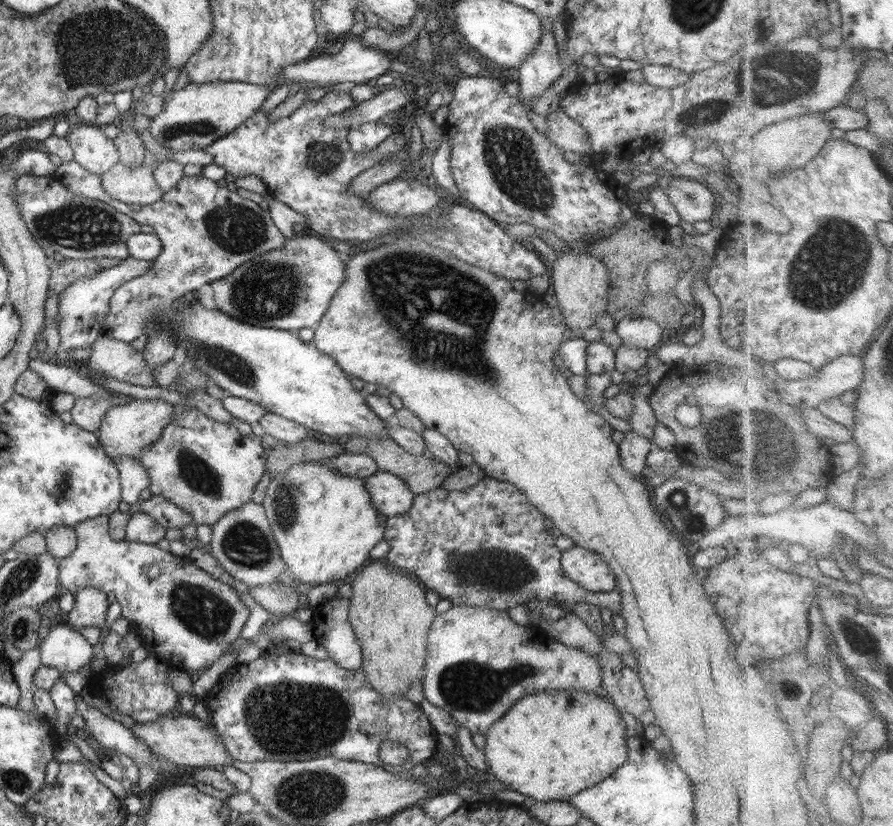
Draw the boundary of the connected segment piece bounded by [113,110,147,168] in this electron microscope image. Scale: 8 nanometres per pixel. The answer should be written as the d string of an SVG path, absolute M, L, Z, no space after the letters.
M129 110L121 117L120 128L122 132L118 137L113 139L119 154L119 163L128 168L138 168L142 166L144 154L147 152L143 140L138 137L138 133L136 133L137 130L134 129L131 124L133 116L134 113L131 113Z

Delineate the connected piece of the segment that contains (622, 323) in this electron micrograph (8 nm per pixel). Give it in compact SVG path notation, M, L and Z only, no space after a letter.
M627 315L617 322L615 332L624 345L650 350L662 338L664 329L648 317Z

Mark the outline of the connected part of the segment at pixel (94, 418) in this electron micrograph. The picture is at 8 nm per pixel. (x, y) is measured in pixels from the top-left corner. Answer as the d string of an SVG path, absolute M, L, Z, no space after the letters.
M78 398L75 406L70 410L72 419L74 419L72 422L87 432L96 434L110 408L112 408L112 404L108 399Z

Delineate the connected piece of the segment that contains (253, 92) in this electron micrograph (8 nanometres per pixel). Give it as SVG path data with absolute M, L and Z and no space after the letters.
M245 82L188 83L186 87L172 93L162 112L151 119L148 129L157 141L167 148L203 150L248 120L268 98L272 88L269 85Z

